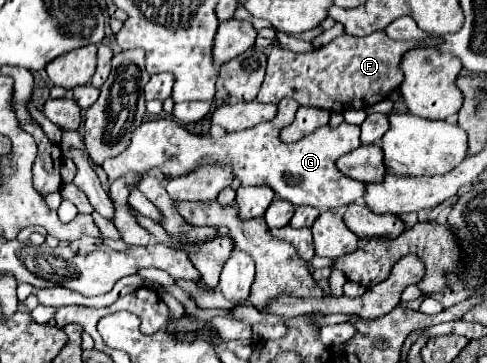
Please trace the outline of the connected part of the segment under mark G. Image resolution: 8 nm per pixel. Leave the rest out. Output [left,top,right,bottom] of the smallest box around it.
[103,98,365,212]

